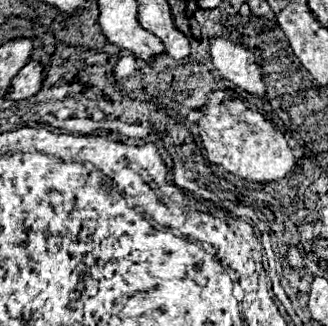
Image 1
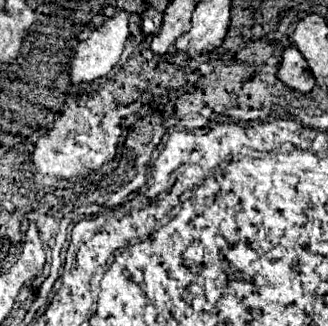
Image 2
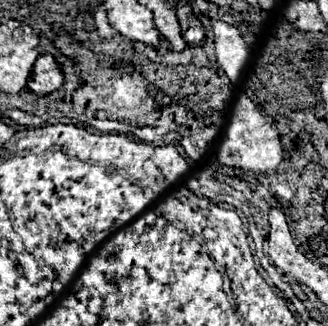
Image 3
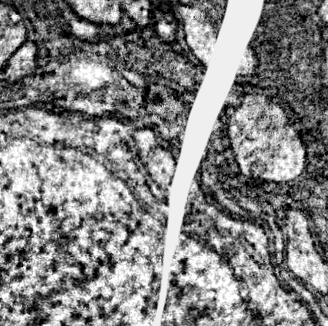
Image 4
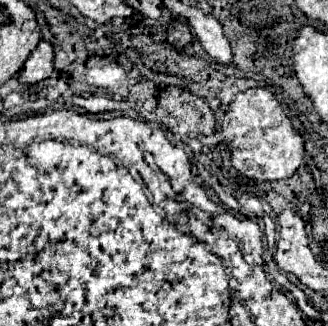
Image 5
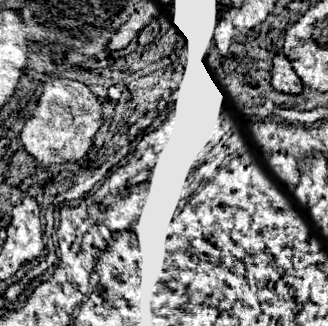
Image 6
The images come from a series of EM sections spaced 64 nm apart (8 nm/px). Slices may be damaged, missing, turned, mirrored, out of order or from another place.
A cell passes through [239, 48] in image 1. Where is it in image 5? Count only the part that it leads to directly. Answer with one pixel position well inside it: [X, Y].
[210, 32]

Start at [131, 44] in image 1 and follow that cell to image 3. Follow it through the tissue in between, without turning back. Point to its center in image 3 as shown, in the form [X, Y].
[135, 22]

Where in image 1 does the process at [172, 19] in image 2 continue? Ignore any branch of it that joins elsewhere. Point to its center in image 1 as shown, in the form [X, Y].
[155, 15]

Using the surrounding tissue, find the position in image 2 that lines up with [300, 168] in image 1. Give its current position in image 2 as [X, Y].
[29, 161]

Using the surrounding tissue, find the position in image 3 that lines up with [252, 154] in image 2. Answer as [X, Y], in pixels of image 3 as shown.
[88, 164]

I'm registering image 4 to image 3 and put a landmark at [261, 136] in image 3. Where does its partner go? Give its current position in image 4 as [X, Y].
[285, 149]

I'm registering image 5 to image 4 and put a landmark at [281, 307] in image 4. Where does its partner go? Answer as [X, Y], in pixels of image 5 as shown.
[267, 304]

